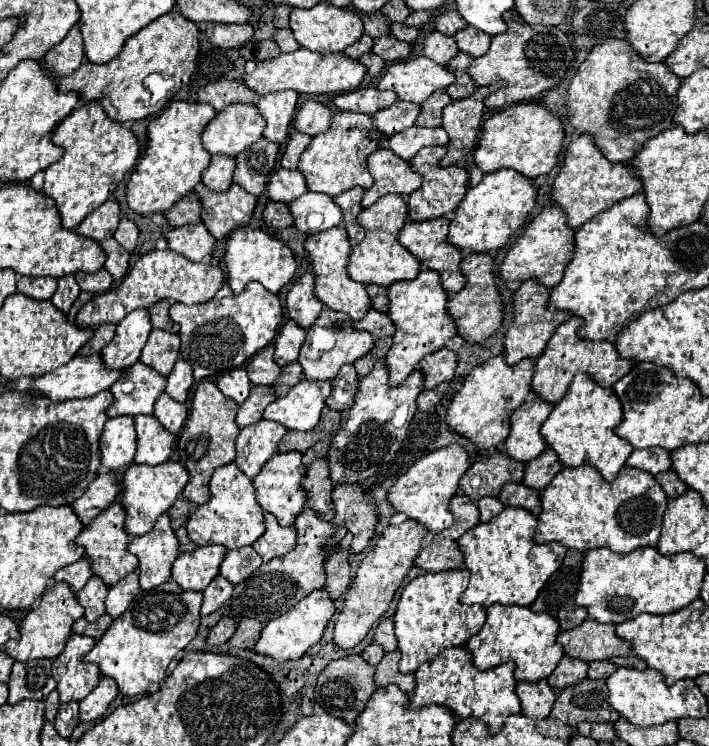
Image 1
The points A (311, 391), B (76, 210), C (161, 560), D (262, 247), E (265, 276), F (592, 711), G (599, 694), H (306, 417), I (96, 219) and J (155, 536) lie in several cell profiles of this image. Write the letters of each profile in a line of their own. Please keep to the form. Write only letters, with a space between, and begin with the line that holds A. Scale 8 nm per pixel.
A H
B
C J
D E
F G
I

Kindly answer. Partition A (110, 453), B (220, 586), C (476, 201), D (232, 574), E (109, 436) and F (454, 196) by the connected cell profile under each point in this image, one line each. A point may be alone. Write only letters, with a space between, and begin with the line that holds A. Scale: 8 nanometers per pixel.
A E
B
C
D
F

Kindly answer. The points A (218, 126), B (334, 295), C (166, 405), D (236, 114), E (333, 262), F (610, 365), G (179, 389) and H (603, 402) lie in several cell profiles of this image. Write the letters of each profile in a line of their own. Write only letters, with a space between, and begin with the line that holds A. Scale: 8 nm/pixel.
A D
B E
C
F
G
H

